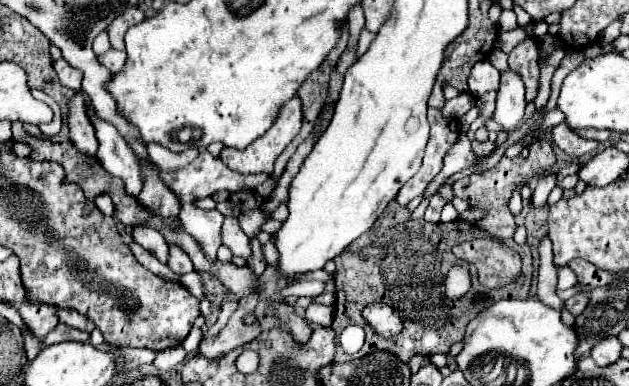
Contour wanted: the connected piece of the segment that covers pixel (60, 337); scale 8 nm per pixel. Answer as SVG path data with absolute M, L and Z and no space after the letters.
M58 324L52 332L48 332L48 336L44 338L44 344L52 346L52 344L58 344L58 342L66 342L66 340L88 342L88 338L90 338L90 332L84 332L84 330L66 326L66 324Z

